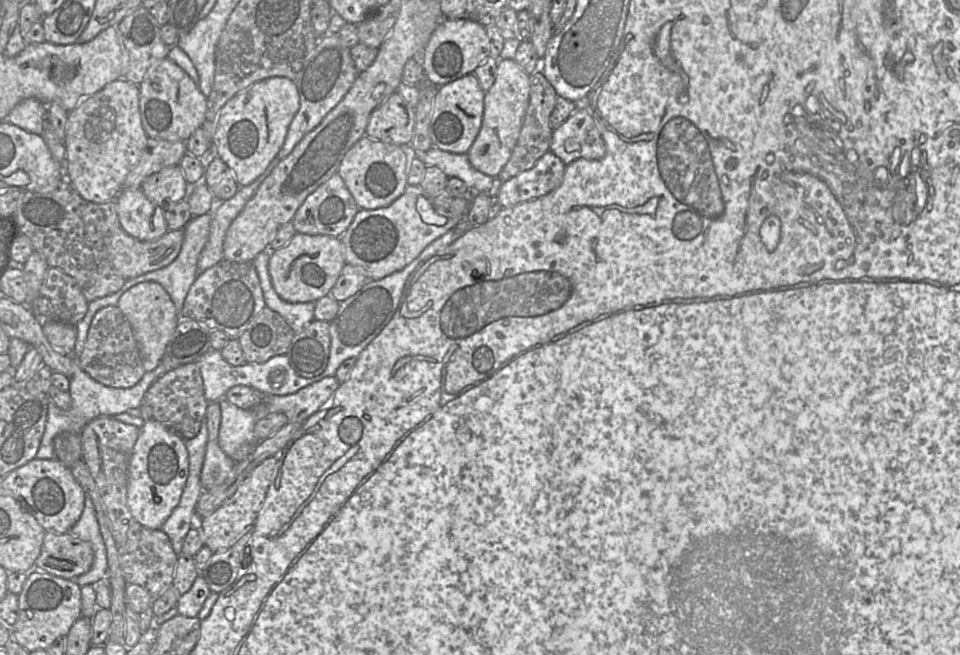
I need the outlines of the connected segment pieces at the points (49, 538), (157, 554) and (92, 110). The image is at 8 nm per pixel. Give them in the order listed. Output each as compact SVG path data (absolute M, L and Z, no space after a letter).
M46 531L34 569L63 579L75 579L88 572L93 562L94 552L89 542L70 533Z
M134 521L126 532L125 543L118 546L118 553L121 569L127 584L139 585L148 590L153 597L161 595L173 585L179 555L175 553L171 540L162 529L150 529Z
M117 79L69 111L64 139L65 177L87 201L115 200L147 140L140 115L139 87L126 79Z

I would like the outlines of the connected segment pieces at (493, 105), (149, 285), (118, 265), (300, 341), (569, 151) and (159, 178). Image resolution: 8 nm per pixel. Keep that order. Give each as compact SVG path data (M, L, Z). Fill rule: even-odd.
M499 59L495 82L484 96L484 114L480 131L467 153L475 169L494 178L499 175L517 143L529 105L529 97L529 75L514 59Z
M141 282L123 293L117 307L133 329L145 371L149 372L156 369L161 363L166 347L172 340L180 321L180 315L177 313L168 292L157 282Z
M119 228L111 237L108 255L114 269L124 278L131 279L172 263L183 241L183 229L168 230L155 241L142 241Z
M312 320L292 340L287 353L291 367L304 378L320 375L328 365L330 344L330 323Z
M576 104L576 110L570 115L570 117L564 121L559 127L555 128L552 132L552 139L550 144L550 151L554 153L566 166L571 164L577 159L600 159L597 156L598 143L594 144L596 138L592 138L588 141L588 131L585 125L586 120L594 120L591 115L591 111L587 105Z
M180 165L166 167L153 173L141 184L141 190L145 196L161 206L187 199L190 187Z

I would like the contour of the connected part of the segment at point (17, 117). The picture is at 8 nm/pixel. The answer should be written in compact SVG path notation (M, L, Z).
M36 98L20 101L7 115L6 121L38 135L42 135L47 106Z

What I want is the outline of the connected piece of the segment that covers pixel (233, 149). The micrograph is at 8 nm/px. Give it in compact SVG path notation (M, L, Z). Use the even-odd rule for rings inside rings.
M270 77L256 82L222 107L212 147L214 155L232 170L240 187L254 182L277 156L299 107L297 86L286 77Z

